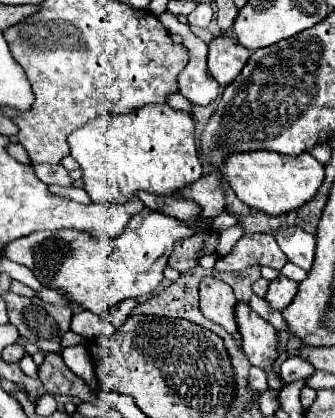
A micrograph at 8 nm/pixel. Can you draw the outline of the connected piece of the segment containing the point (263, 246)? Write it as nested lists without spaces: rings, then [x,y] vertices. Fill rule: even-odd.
[[[253,234],[253,236],[243,236],[227,256],[221,256],[217,260],[215,268],[237,272],[251,264],[261,264],[261,266],[271,266],[275,270],[281,270],[287,264],[287,256],[277,246],[273,236]]]

